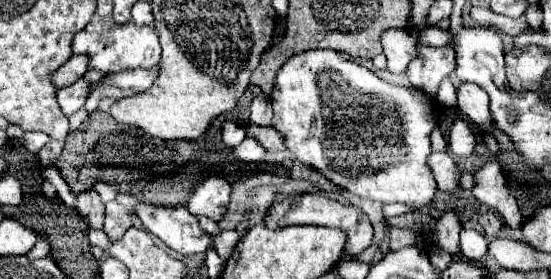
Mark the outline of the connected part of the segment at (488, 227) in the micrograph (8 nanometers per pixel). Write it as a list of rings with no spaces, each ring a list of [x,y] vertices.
[[[493,211],[483,213],[483,215],[479,217],[479,225],[483,227],[483,233],[485,233],[487,237],[497,235],[497,233],[499,233],[499,229],[501,229],[501,221],[499,221],[499,217],[497,217]]]

